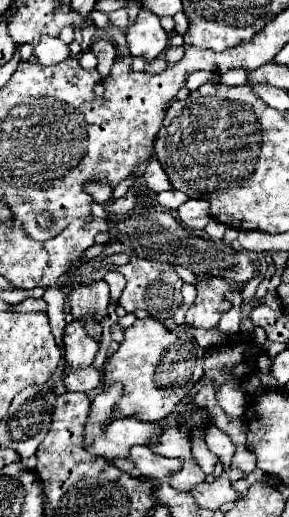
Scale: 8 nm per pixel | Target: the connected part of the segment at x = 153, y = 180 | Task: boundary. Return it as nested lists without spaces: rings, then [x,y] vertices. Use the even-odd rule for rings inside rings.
[[[152,158],[152,162],[148,164],[148,170],[146,170],[146,186],[152,190],[152,192],[164,192],[164,190],[170,190],[170,180],[166,178],[166,172],[162,170],[160,162],[156,158]]]

